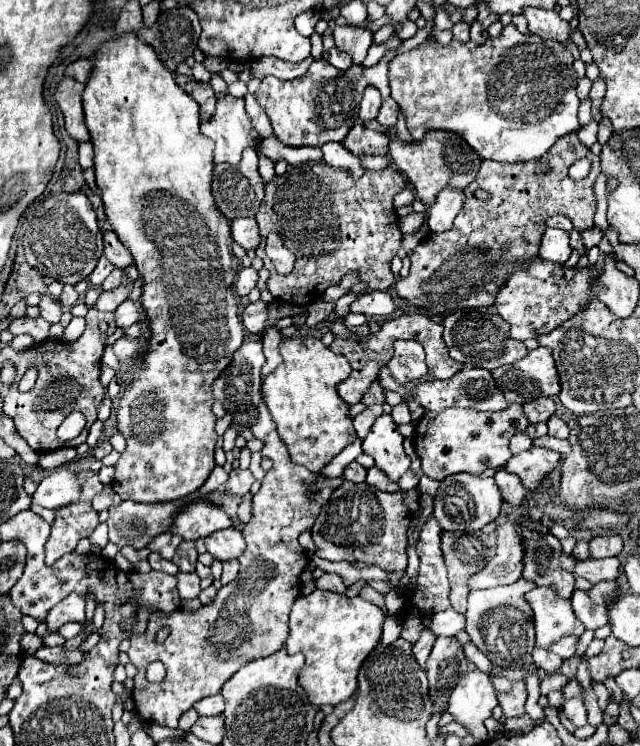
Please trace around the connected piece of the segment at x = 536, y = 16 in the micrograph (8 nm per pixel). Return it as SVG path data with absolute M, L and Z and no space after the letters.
M528 7L528 9L524 9L524 17L528 19L530 33L534 33L542 39L554 39L562 45L570 43L570 25L568 25L568 21L560 19L558 11Z

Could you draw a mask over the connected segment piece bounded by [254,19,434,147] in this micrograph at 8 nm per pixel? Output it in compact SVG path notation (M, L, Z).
M434 19L426 21L424 29L418 29L418 33L404 41L404 45L398 51L388 51L380 63L374 67L366 68L360 65L352 65L346 71L338 71L332 67L326 59L316 59L308 73L304 73L298 79L282 81L278 77L264 77L256 95L256 101L272 121L276 137L288 145L288 147L306 147L306 145L324 145L328 141L344 141L350 127L358 121L358 107L362 101L362 91L366 85L376 87L383 99L390 96L388 80L388 61L392 55L398 55L406 49L414 49L424 39L430 37L434 29Z

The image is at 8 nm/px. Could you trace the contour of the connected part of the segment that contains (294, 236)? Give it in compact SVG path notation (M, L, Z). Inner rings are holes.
M328 163L288 167L284 175L276 175L266 183L266 195L256 213L256 221L262 239L270 231L282 235L284 245L296 255L296 267L288 275L276 273L264 253L262 241L256 255L270 271L268 291L278 301L304 307L320 299L328 287L338 285L348 273L356 273L372 291L390 289L396 281L390 271L390 261L402 247L402 231L396 227L398 215L394 213L392 199L402 189L406 189L406 181L394 167L366 171L360 179L354 179L350 171L334 169Z

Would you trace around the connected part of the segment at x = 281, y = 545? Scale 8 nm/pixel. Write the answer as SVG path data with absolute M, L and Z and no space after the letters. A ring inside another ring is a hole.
M264 395L258 403L258 419L250 431L264 443L262 457L272 461L272 469L264 475L260 491L252 497L252 519L242 529L248 547L238 559L240 573L236 581L224 585L216 599L198 611L178 609L168 617L162 613L150 615L148 629L142 635L130 637L132 647L128 649L128 655L130 663L138 669L132 697L136 711L144 721L176 727L176 721L184 711L196 701L216 695L244 663L272 655L286 643L288 615L300 595L300 575L308 565L308 557L300 547L298 537L302 531L312 529L320 507L344 479L330 479L290 461L286 445L278 437L276 423L264 403ZM310 487L318 489L312 499L308 499ZM162 627L168 627L170 635L164 643L156 643L156 633ZM152 661L162 661L168 671L162 683L150 683L146 679L146 667Z

